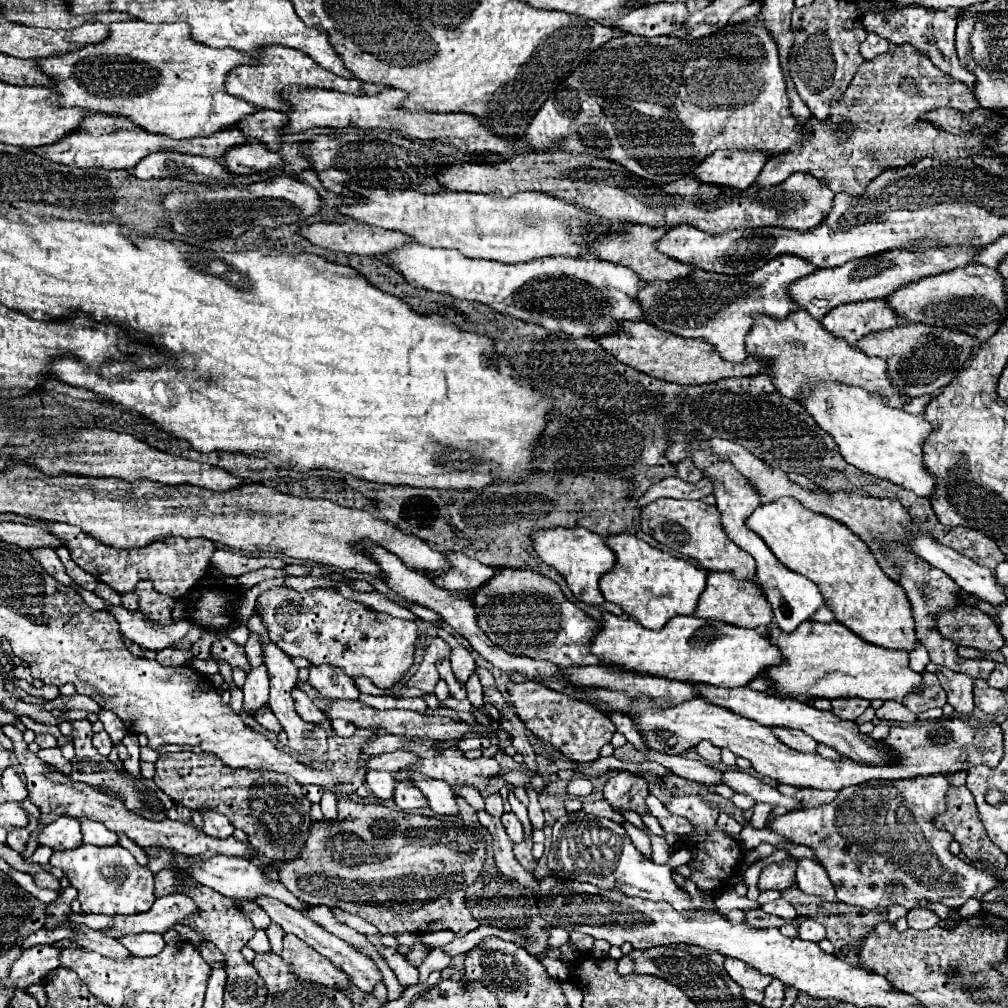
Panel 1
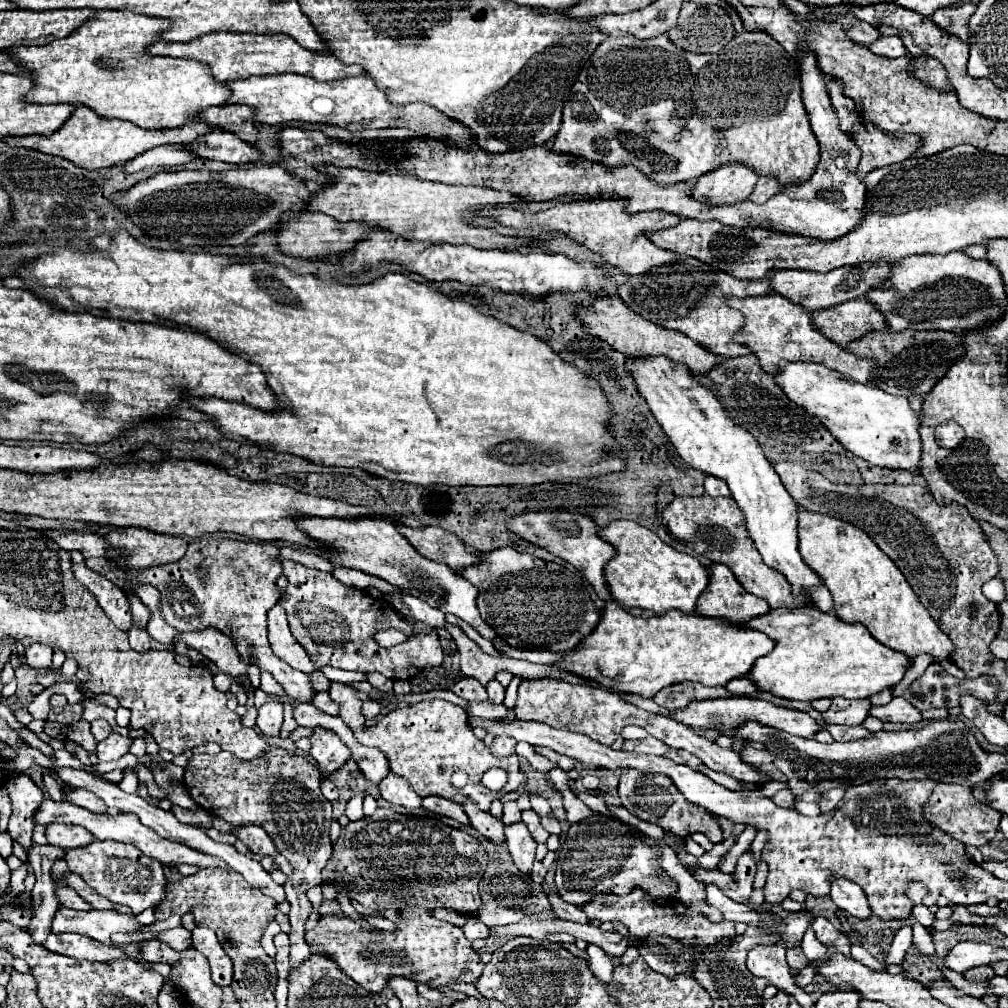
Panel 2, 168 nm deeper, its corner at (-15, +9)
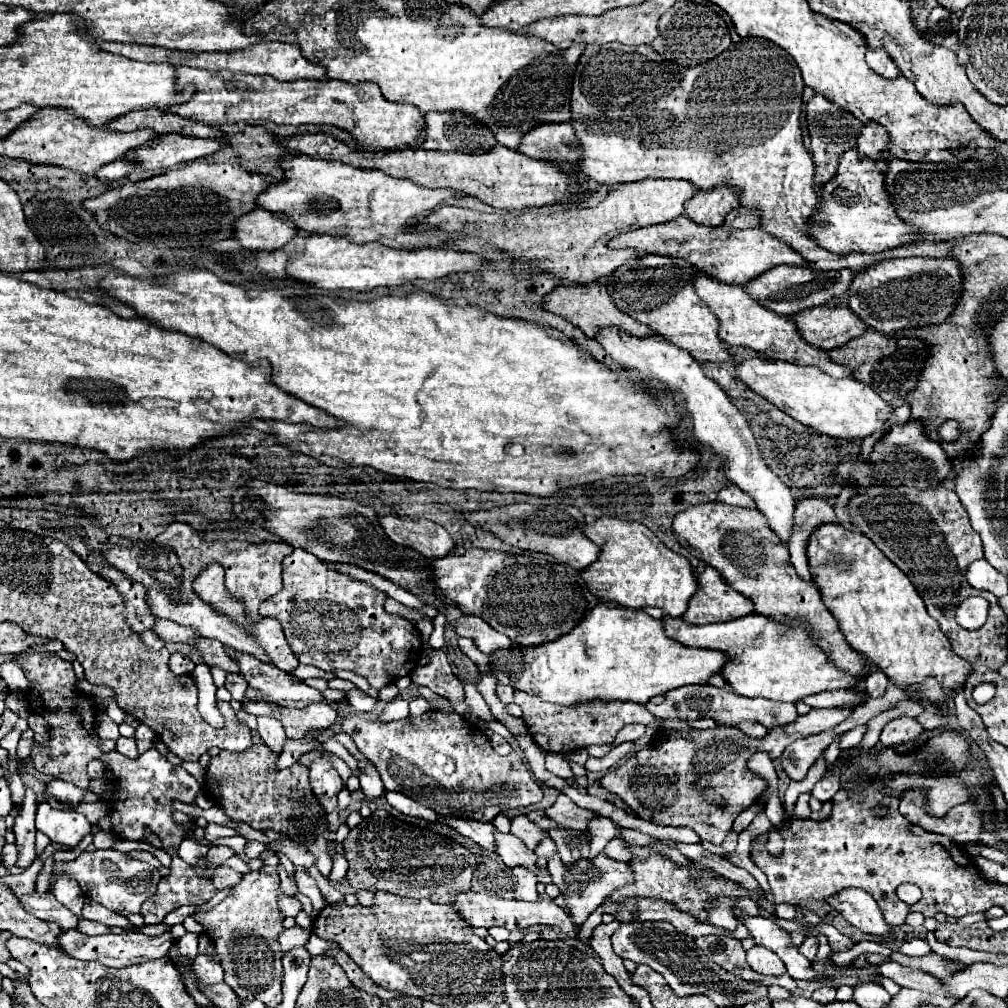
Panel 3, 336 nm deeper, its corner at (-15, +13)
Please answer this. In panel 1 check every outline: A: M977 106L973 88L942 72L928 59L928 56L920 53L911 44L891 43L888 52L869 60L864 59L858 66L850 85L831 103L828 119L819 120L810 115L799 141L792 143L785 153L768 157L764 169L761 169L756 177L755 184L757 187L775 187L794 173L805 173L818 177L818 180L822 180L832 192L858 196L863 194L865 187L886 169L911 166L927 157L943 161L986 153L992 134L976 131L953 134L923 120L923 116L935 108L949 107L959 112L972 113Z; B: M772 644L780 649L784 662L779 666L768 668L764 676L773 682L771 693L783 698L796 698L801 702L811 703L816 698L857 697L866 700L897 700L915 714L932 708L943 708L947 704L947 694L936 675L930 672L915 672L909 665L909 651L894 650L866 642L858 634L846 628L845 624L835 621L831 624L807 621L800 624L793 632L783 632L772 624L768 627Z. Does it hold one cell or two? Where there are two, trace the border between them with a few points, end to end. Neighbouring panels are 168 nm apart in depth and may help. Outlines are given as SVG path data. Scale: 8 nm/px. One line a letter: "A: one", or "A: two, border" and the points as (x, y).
A: one
B: two, border (923, 673), (922, 683), (910, 691), (903, 698), (902, 702)

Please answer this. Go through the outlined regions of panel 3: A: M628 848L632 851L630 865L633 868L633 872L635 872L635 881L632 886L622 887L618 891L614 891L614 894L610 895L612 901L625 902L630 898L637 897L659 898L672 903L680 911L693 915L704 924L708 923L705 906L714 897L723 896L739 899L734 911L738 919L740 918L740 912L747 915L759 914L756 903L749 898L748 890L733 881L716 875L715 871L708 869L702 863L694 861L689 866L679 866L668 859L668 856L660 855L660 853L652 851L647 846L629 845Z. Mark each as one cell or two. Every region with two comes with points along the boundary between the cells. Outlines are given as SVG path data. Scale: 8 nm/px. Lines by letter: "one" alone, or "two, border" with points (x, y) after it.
A: one

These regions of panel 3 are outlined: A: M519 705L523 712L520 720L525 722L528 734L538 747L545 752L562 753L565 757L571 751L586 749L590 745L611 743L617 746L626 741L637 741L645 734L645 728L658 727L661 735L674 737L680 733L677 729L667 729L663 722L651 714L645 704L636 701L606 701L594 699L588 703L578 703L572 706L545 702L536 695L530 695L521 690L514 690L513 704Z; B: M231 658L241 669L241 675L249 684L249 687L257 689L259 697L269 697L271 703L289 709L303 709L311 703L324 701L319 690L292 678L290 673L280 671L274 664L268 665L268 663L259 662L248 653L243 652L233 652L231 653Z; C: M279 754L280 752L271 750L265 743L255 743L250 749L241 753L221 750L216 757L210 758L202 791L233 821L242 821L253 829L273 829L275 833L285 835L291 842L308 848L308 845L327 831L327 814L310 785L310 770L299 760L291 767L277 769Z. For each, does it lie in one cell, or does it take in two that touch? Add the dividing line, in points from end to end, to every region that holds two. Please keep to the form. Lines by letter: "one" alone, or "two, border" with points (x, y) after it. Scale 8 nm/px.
A: two, border (645, 727), (640, 723), (629, 723), (616, 733), (612, 740), (613, 743)
B: one
C: one

